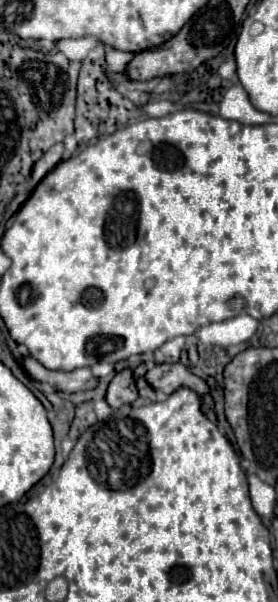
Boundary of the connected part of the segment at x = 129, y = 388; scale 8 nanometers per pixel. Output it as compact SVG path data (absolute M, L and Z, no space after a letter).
M122 370L118 372L112 382L108 384L108 392L106 392L106 402L112 408L120 408L124 404L132 404L138 398L138 390L136 390L136 380L132 378L132 370Z

